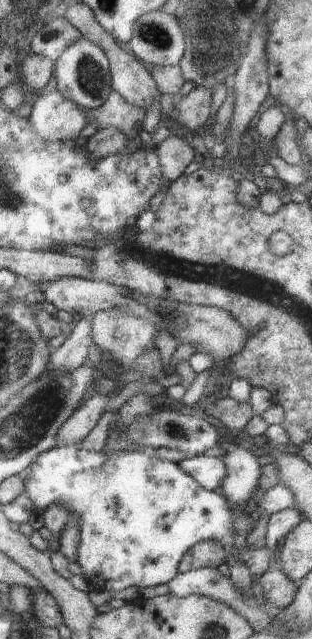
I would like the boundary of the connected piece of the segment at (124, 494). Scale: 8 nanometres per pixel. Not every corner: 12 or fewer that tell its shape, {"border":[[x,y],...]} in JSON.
{"border":[[151,451],[42,454],[40,512],[80,520],[75,563],[97,591],[167,584],[221,542],[256,596],[224,495]]}

